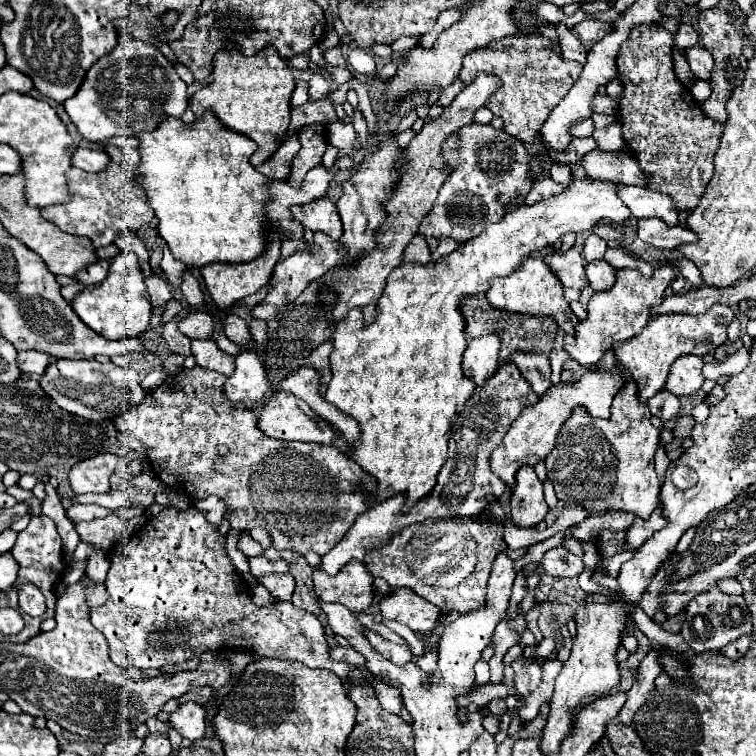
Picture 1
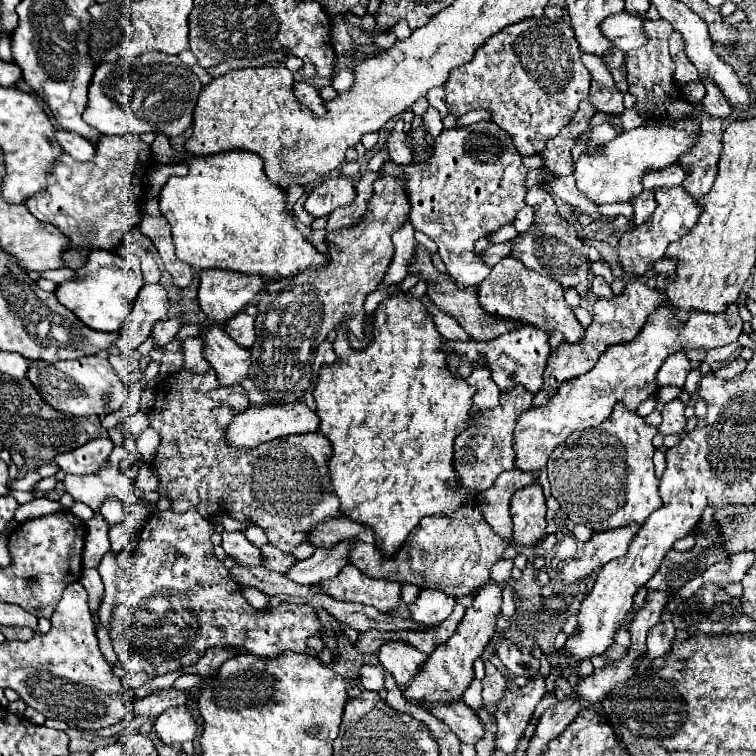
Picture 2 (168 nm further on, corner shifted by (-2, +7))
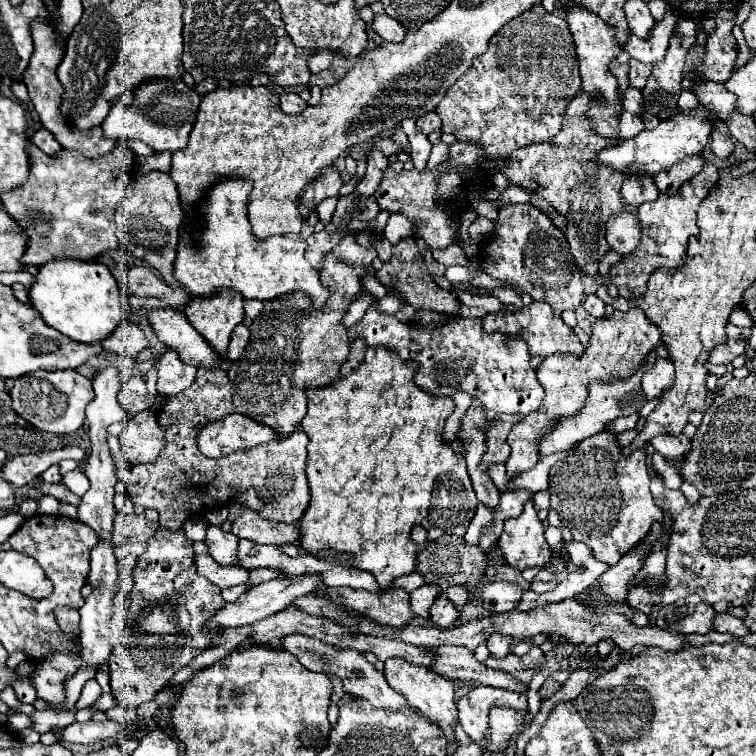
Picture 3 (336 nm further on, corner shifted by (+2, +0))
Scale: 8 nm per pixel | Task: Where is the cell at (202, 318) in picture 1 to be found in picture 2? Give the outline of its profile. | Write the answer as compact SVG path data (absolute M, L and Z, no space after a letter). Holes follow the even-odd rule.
M181 319L157 321L157 323L153 325L153 331L151 331L151 337L153 337L155 345L157 345L157 347L167 345L167 343L175 337L175 333L179 331L179 327L181 327Z

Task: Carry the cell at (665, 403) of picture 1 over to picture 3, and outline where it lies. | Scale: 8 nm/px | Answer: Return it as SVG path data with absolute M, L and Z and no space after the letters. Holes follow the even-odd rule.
M657 434L657 436L651 440L651 444L653 444L653 448L655 448L663 458L667 458L669 462L673 462L675 458L681 458L685 452L689 452L691 440L689 440L685 434L677 434L677 436Z

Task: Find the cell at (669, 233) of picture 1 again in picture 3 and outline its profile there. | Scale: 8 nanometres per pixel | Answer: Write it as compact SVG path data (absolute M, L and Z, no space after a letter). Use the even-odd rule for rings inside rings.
M637 174L631 178L625 178L623 188L621 188L623 200L635 208L639 208L643 202L655 201L660 192L653 184L653 178L647 174ZM653 194L653 196L651 196Z

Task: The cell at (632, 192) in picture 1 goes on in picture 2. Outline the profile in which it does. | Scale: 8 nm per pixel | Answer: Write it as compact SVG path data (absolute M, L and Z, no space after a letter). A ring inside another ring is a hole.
M661 187L655 191L655 201L657 201L657 209L653 211L651 219L647 219L647 223L643 223L637 229L629 229L619 239L617 245L617 255L619 255L619 265L625 273L633 275L633 277L643 277L647 275L647 271L653 269L655 261L659 261L669 245L677 239L681 239L683 235L687 235L693 227L693 223L697 223L699 215L701 215L701 205L697 199L693 199L685 189L681 187Z

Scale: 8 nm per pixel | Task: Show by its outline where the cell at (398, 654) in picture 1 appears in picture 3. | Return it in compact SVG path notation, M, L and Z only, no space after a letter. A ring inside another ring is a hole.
M397 656L389 658L385 662L383 674L385 674L389 686L393 686L393 690L399 690L399 694L405 694L413 706L417 706L423 714L427 714L431 720L441 724L449 744L455 740L453 728L455 728L455 718L457 718L457 706L455 706L455 698L453 698L453 682L451 680L445 680L443 676L435 674L433 670L429 670L425 666L409 664L405 658L397 658Z

